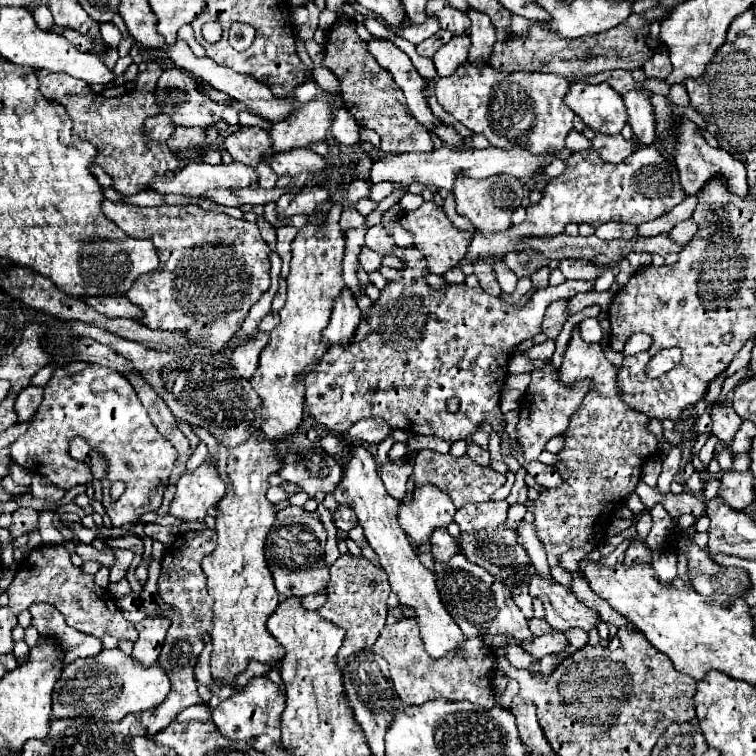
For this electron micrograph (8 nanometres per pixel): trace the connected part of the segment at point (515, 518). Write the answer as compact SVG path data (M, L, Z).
M514 503L514 505L510 505L508 521L506 521L502 527L516 527L518 521L524 519L524 513L526 513L526 505L522 505L522 503Z

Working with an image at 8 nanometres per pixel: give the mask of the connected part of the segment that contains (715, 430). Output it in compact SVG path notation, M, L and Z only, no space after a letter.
M714 403L710 409L710 417L712 417L712 435L718 441L724 443L732 443L742 419L736 415L734 407L730 403Z

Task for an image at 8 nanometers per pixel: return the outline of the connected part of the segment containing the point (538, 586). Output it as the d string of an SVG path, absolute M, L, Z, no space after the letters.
M528 573L532 597L538 597L544 601L546 607L546 621L556 631L568 631L568 627L580 627L580 629L596 629L600 623L600 613L594 609L588 609L582 601L578 601L572 591L556 581L544 579L538 573Z

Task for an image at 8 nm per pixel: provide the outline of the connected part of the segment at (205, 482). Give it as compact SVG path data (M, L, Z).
M214 455L196 469L184 471L176 495L170 505L170 515L184 521L204 521L206 511L214 507L226 493L226 485L218 471L218 461Z

